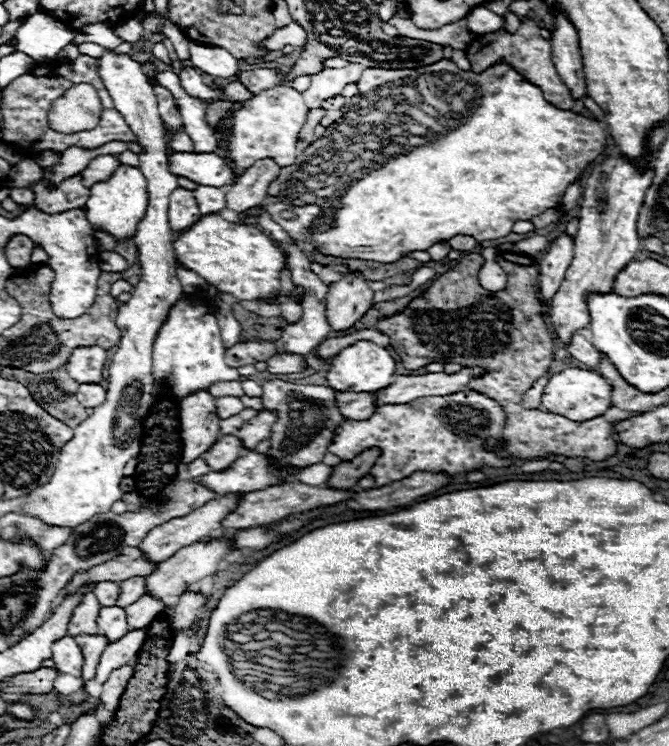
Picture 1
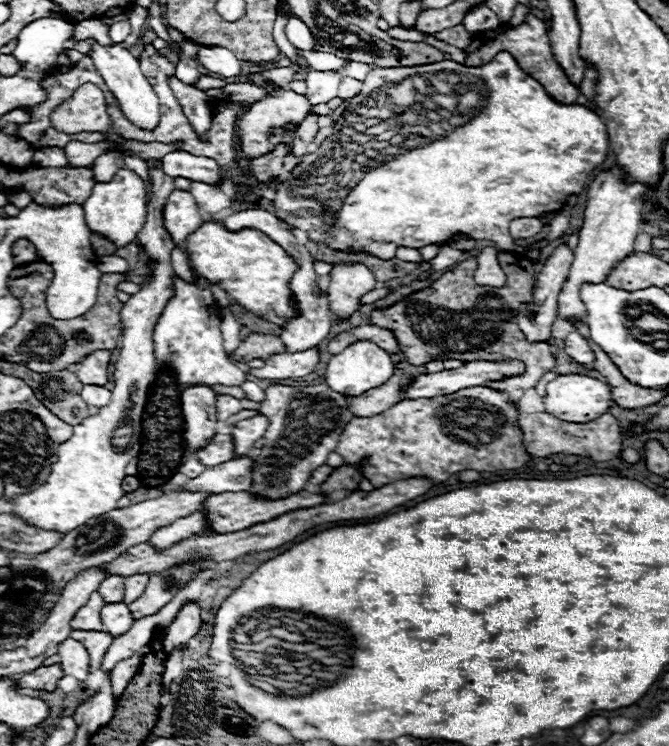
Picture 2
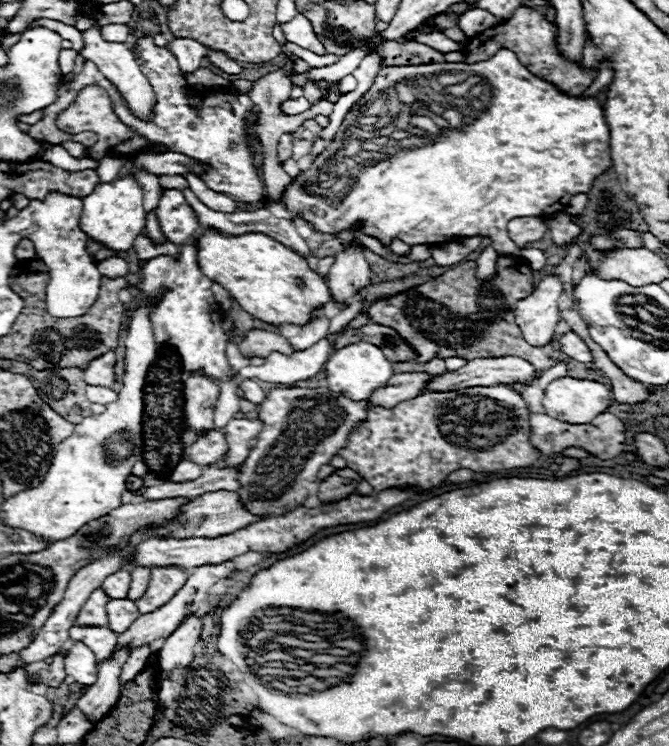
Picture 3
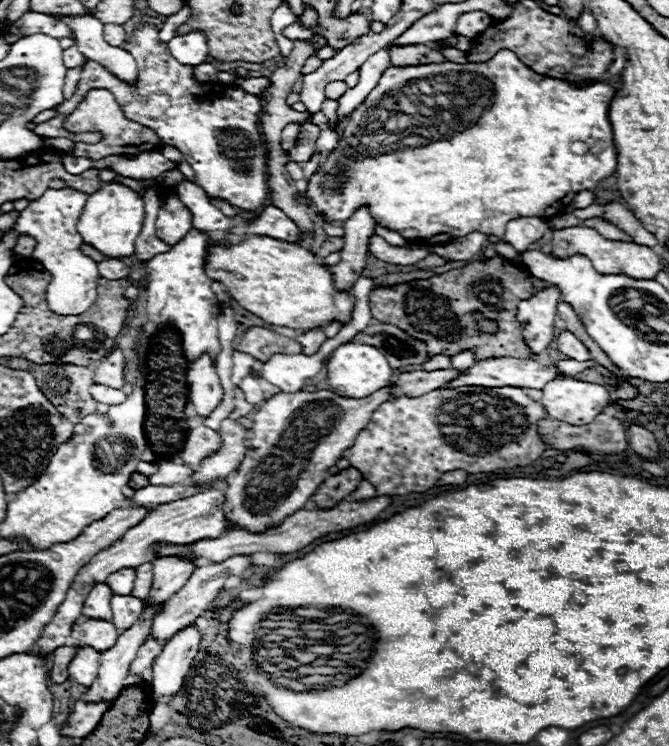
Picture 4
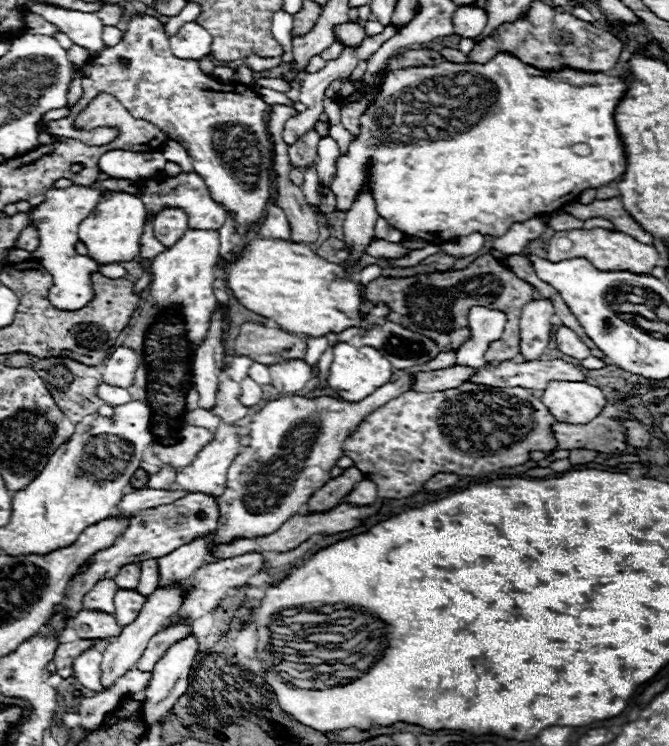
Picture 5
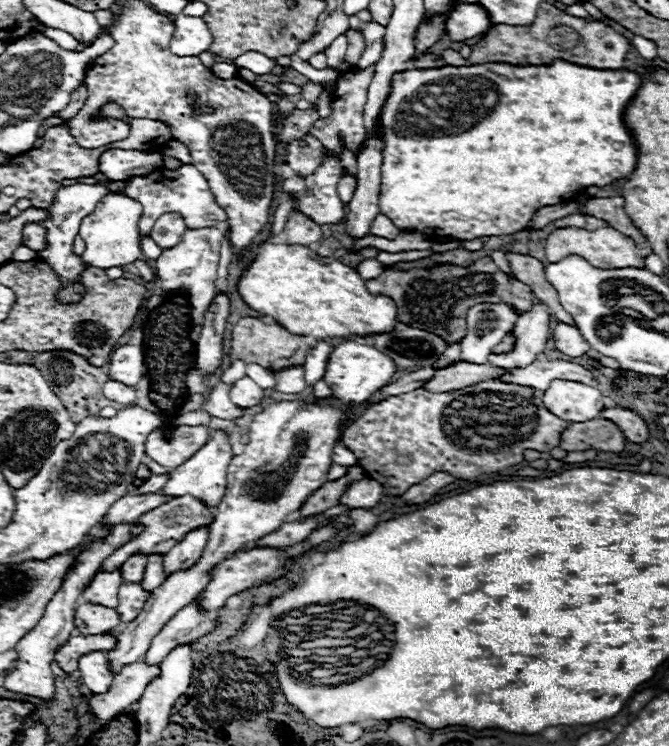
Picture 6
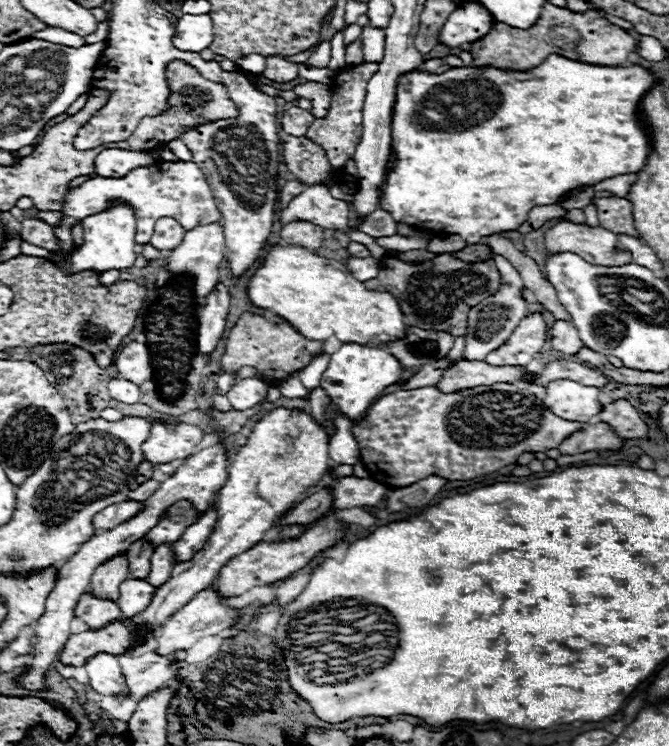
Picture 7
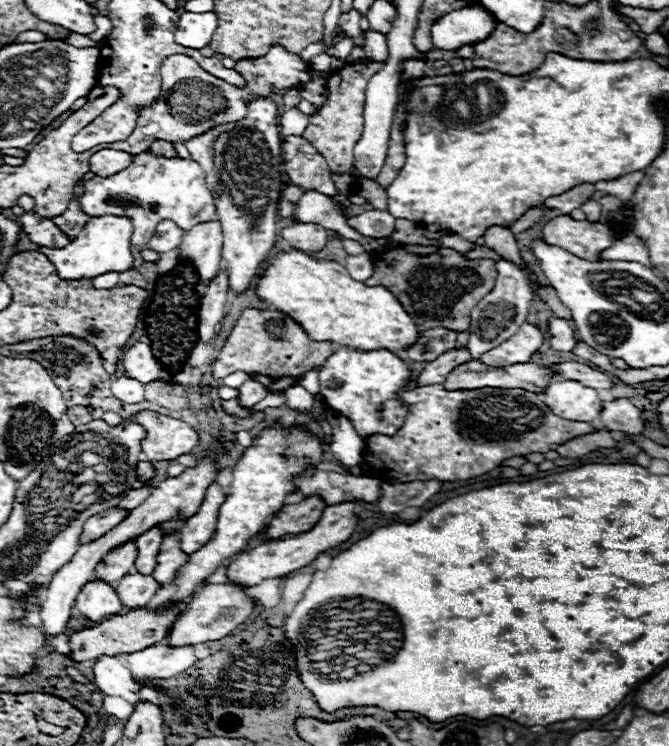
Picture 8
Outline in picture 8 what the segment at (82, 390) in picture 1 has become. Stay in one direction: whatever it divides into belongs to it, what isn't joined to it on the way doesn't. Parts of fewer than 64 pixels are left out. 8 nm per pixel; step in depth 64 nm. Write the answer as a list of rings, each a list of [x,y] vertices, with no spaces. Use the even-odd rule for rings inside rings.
[[[114,378],[112,380],[112,394],[126,404],[136,404],[144,400],[144,384],[134,378]]]

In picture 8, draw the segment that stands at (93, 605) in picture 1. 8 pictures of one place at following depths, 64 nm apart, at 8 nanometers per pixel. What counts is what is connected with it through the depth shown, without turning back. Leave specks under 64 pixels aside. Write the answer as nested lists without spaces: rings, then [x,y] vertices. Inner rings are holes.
[[[136,538],[124,542],[122,546],[110,550],[96,566],[94,578],[102,578],[110,584],[116,584],[122,576],[126,576],[128,572],[134,570],[134,560],[138,556],[138,548],[136,548]]]

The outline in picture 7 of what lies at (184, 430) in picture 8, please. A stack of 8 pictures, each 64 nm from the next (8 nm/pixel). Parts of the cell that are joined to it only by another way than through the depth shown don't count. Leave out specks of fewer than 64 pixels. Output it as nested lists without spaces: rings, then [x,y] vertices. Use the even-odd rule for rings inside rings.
[[[152,416],[148,418],[152,420],[152,426],[148,440],[142,444],[142,450],[146,460],[152,464],[166,464],[190,456],[204,438],[204,432],[198,426],[186,422],[162,424]]]

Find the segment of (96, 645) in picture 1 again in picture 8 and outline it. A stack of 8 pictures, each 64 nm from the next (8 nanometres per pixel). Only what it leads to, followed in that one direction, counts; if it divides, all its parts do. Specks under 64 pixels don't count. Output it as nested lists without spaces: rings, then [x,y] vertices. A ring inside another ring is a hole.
[[[90,580],[86,586],[82,586],[82,592],[76,600],[76,608],[80,610],[80,614],[94,622],[98,622],[102,614],[118,612],[120,606],[122,602],[116,594],[116,588],[104,580]]]

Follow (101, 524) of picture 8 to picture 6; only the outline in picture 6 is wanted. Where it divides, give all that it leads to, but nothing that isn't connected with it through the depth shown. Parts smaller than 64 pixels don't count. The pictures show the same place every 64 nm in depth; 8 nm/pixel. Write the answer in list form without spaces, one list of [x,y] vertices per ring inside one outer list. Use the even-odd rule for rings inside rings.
[[[126,494],[124,498],[120,498],[118,502],[114,502],[110,506],[110,510],[106,512],[102,524],[104,526],[116,526],[116,524],[124,524],[124,522],[132,522],[138,516],[142,516],[146,510],[154,510],[164,502],[170,502],[172,498],[166,498],[162,494],[144,494],[144,496],[136,496],[136,494]]]

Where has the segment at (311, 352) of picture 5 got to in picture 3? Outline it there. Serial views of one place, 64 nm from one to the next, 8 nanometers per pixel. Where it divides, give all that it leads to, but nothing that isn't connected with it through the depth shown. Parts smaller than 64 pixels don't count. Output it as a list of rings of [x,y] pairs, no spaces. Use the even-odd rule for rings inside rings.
[[[320,312],[312,322],[308,322],[306,326],[302,326],[302,332],[294,338],[288,338],[290,344],[296,348],[296,350],[308,350],[312,348],[318,340],[326,338],[328,336],[328,318],[324,312]]]

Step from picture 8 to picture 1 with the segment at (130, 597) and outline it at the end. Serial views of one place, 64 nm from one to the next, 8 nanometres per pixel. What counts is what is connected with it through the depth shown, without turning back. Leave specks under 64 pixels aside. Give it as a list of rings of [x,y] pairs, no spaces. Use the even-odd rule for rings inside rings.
[[[118,606],[102,608],[98,614],[98,626],[100,626],[100,632],[106,634],[106,638],[110,638],[110,642],[116,642],[118,638],[122,638],[122,634],[130,630],[126,612],[124,608],[118,608]]]

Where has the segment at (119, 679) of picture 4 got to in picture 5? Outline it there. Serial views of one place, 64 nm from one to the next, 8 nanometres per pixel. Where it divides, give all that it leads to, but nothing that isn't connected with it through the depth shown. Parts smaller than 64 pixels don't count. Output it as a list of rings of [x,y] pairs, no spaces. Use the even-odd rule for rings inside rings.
[[[178,582],[178,584],[172,584],[172,586],[156,588],[154,594],[150,594],[150,596],[146,598],[146,602],[144,602],[144,606],[142,606],[138,618],[136,618],[132,624],[128,624],[126,628],[122,628],[122,632],[106,644],[106,648],[102,650],[102,654],[104,654],[104,660],[102,660],[102,684],[104,684],[106,688],[108,688],[114,680],[118,680],[122,674],[126,674],[126,670],[130,670],[130,668],[140,660],[140,656],[144,654],[144,650],[146,650],[150,638],[162,630],[162,626],[166,624],[166,620],[174,618],[174,614],[180,610],[180,606],[182,606],[182,602],[184,602],[184,596],[182,596],[184,586],[186,586],[186,584]]]

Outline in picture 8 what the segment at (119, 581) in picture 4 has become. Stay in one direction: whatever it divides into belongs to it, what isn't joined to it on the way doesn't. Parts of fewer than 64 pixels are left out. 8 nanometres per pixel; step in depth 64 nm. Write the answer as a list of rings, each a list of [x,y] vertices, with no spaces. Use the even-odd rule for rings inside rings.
[[[160,524],[152,526],[150,530],[146,530],[140,538],[138,538],[138,558],[134,562],[136,570],[142,574],[152,574],[156,564],[158,564],[158,554],[160,554],[160,546],[164,540],[164,532],[160,528]]]

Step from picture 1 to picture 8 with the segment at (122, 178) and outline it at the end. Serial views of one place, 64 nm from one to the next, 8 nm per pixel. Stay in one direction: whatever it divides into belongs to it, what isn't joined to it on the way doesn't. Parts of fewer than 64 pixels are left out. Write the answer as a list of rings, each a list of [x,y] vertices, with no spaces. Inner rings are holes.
[[[96,216],[86,222],[80,234],[64,248],[40,248],[42,254],[50,258],[56,266],[58,276],[62,280],[80,280],[80,278],[96,278],[106,272],[126,272],[132,268],[132,252],[130,252],[132,224],[128,218],[114,216]]]

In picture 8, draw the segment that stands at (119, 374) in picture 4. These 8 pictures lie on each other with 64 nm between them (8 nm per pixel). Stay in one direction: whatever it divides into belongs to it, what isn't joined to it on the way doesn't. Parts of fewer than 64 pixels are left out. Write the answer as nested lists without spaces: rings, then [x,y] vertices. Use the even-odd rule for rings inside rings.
[[[136,342],[124,352],[122,366],[130,378],[136,378],[144,384],[160,380],[166,374],[166,368],[156,360],[152,352],[152,346],[144,342]]]

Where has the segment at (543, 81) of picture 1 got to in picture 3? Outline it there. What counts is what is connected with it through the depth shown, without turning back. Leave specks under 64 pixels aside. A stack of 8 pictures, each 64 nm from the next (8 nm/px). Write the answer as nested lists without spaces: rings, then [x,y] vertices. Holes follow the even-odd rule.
[[[522,2],[510,20],[500,22],[494,28],[488,28],[488,30],[476,34],[468,42],[468,46],[464,48],[464,62],[466,64],[482,62],[486,58],[492,58],[500,48],[510,48],[532,74],[538,74],[538,76],[546,78],[548,82],[554,82],[564,92],[578,96],[590,88],[590,84],[596,80],[600,68],[586,70],[584,66],[566,60],[556,48],[556,34],[558,34],[558,26],[554,22],[548,22],[540,12],[536,12],[532,6]]]

